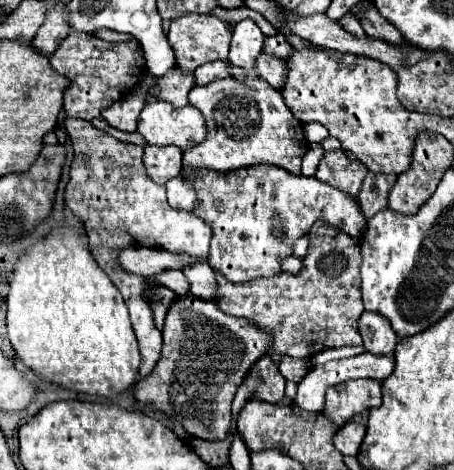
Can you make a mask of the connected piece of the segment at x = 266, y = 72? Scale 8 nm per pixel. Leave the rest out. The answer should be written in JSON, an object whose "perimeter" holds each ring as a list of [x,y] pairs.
{"perimeter":[[[260,53],[256,59],[256,69],[258,75],[268,81],[274,89],[282,89],[284,79],[286,79],[286,71],[284,71],[284,59]]]}

